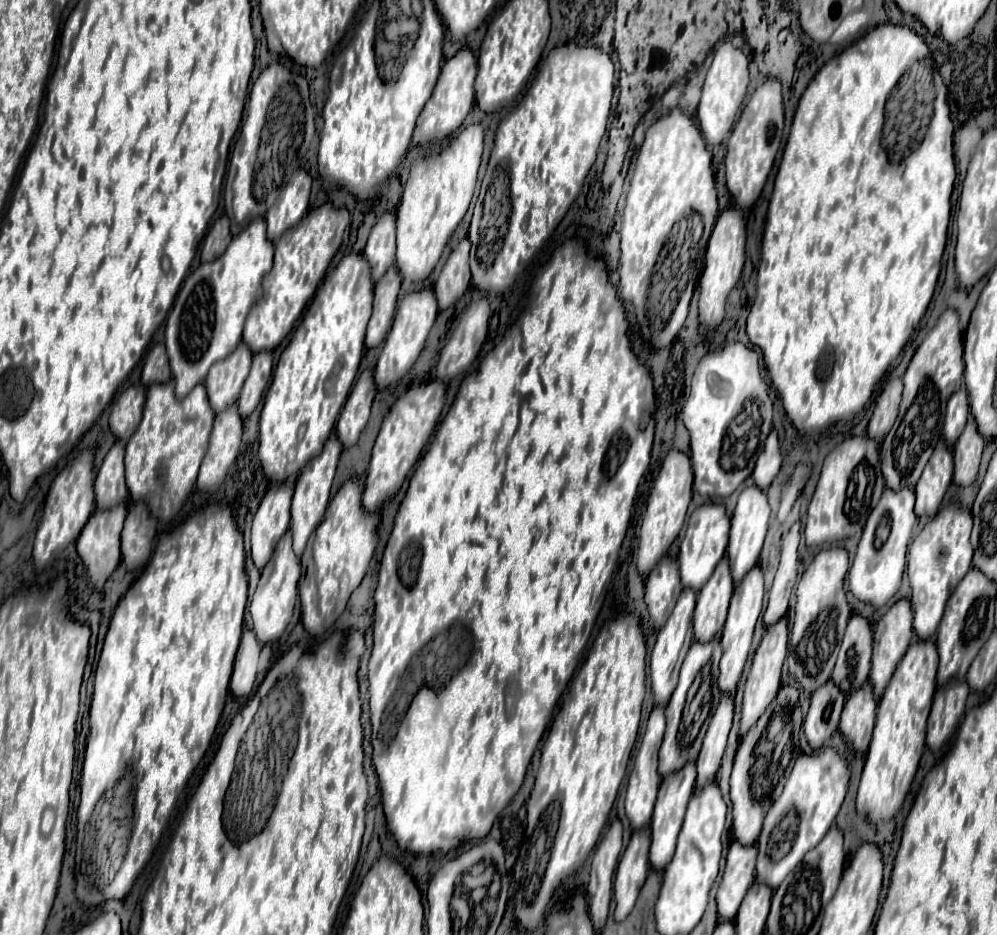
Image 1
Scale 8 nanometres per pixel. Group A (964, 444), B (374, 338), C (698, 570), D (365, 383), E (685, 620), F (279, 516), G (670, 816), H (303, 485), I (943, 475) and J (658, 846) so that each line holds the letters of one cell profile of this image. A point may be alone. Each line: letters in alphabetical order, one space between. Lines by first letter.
A
B
C
D
E
F
G J
H
I

